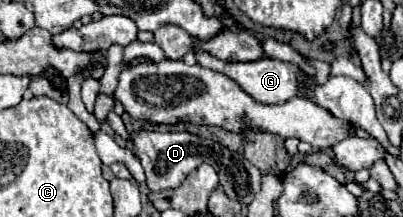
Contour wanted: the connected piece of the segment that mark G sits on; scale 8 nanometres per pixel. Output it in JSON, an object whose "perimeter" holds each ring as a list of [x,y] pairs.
{"perimeter":[[[194,47],[194,53],[196,53],[196,61],[202,67],[208,67],[212,71],[220,69],[224,75],[234,79],[242,87],[242,91],[246,91],[254,101],[258,101],[262,105],[286,103],[288,99],[298,95],[298,71],[300,69],[292,63],[284,63],[284,61],[278,61],[278,59],[258,59],[258,61],[252,61],[252,63],[228,63],[228,61],[220,61],[220,59],[204,53],[204,51],[198,51],[196,47]]]}

